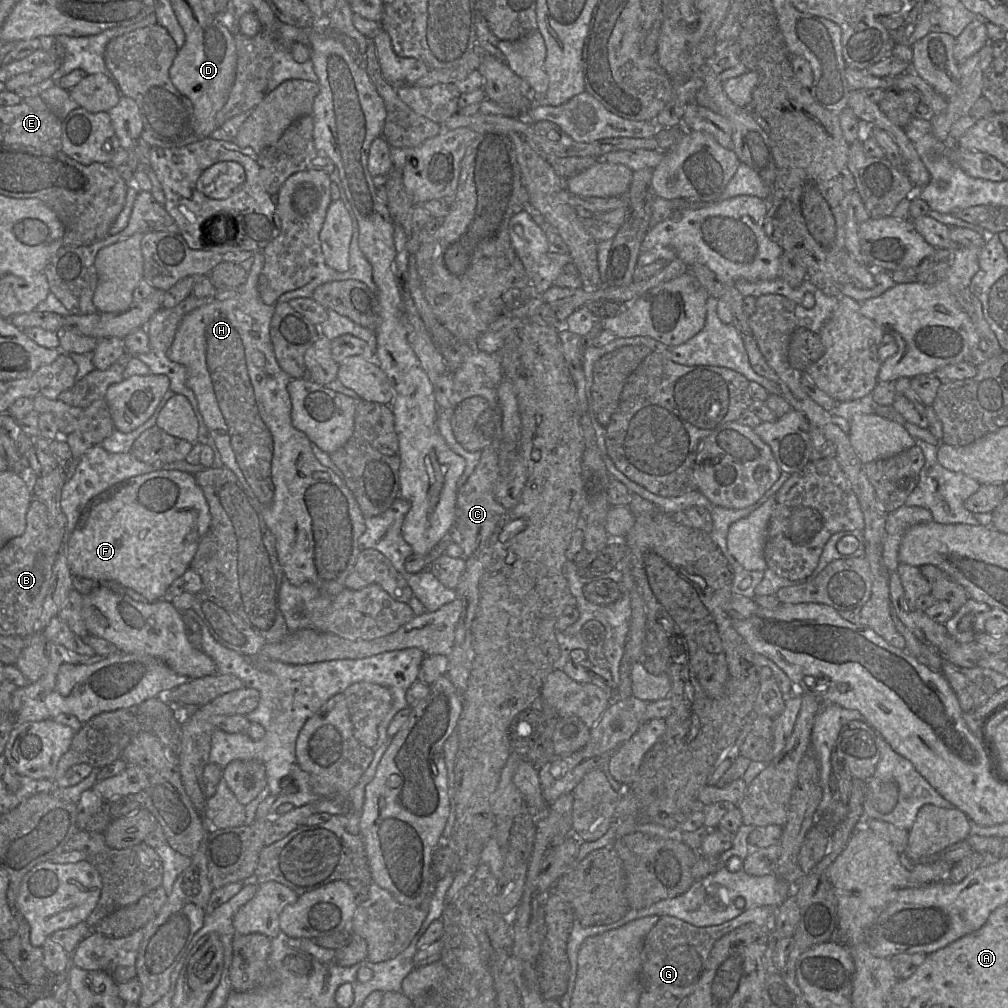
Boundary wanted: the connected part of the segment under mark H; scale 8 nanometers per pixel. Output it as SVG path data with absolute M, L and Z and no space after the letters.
M262 251L255 252L253 258L254 261L248 272L247 281L239 289L239 293L235 298L224 301L212 300L209 304L203 305L184 316L167 351L167 357L186 368L186 384L195 394L203 421L209 431L211 440L214 441L218 448L224 467L236 475L251 504L260 512L265 524L276 539L278 561L283 570L284 578L296 586L306 582L310 583L320 591L320 594L335 597L346 588L345 580L356 564L360 553L358 539L365 531L366 518L343 478L317 460L312 451L310 439L292 424L292 402L287 389L292 378L277 362L270 337L270 324L275 313L275 305L265 304L258 291L258 278L264 265L264 255Z

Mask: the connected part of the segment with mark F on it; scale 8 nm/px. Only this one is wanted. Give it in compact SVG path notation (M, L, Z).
M157 470L147 474L135 476L118 482L107 488L100 494L88 501L81 511L76 525L72 532L65 531L63 536L63 546L69 569L73 577L91 579L97 582L114 581L132 588L135 592L142 595L148 602L155 602L164 598L170 585L178 577L181 577L190 568L191 561L197 551L202 537L207 533L211 522L209 506L204 493L196 483L193 474L178 470Z

